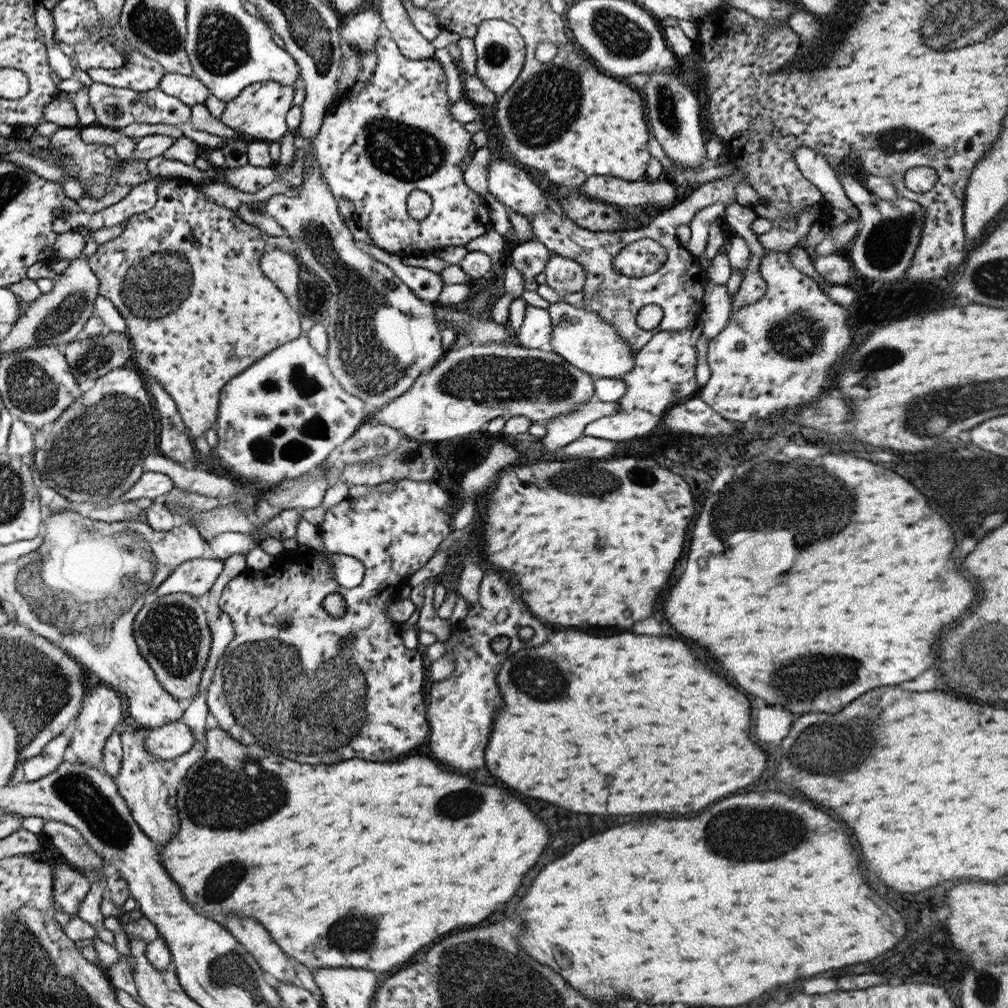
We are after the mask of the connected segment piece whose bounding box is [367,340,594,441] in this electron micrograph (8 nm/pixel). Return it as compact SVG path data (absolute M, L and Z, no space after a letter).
M458 340L449 352L443 355L449 376L437 376L437 382L429 376L419 375L411 387L385 403L367 418L373 423L387 425L401 436L417 440L449 440L455 436L482 430L487 422L497 416L505 419L523 417L531 423L545 424L547 420L575 410L589 401L594 394L592 378L552 352L521 348L515 343L489 343L472 346L471 342Z

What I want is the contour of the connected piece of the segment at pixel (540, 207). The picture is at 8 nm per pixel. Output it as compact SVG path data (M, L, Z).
M489 158L485 175L487 175L487 192L493 195L507 210L510 209L527 220L544 214L548 210L547 200L543 191L529 179L525 170L523 171L505 160L499 158L490 160Z

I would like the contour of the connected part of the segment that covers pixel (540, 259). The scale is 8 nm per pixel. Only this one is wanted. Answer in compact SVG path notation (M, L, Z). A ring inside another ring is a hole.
M535 236L529 242L519 243L510 251L510 264L521 273L524 290L535 290L537 282L535 276L543 272L549 258L549 251Z

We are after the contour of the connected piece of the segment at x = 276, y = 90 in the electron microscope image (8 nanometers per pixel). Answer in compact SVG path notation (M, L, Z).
M274 81L255 82L243 88L234 100L226 103L218 120L251 141L277 143L288 130L285 118L286 113L292 108L292 99L293 88L291 87L279 85Z

